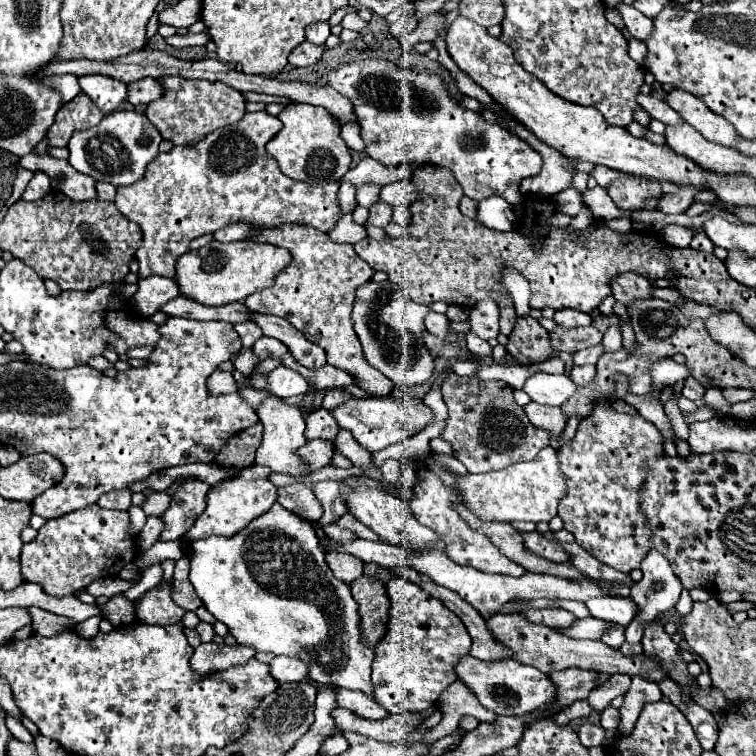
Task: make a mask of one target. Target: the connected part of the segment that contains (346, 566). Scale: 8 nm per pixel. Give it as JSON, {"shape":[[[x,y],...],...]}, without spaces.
{"shape":[[[326,553],[326,563],[332,569],[334,577],[344,583],[352,583],[364,572],[364,562],[346,553]]]}

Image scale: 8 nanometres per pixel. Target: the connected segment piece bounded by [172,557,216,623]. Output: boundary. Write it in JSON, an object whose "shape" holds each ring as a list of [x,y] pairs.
{"shape":[[[182,557],[176,561],[176,569],[174,569],[174,601],[184,607],[186,611],[194,611],[200,621],[206,623],[216,623],[216,619],[210,615],[210,611],[206,611],[202,599],[196,595],[192,583],[188,581],[188,571],[190,571],[190,561],[188,557]]]}

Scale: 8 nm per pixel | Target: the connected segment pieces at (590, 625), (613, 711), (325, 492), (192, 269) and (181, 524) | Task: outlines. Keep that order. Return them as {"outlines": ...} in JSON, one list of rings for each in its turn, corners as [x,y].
{"outlines":[[[[586,617],[586,619],[578,619],[578,623],[564,629],[564,633],[570,635],[572,639],[600,639],[604,635],[604,631],[608,631],[610,627],[614,627],[614,623]]],[[[608,705],[608,707],[602,711],[602,715],[600,715],[600,725],[602,725],[604,729],[616,729],[618,723],[620,723],[620,711],[618,711],[616,707]]],[[[320,481],[312,487],[316,499],[320,501],[324,515],[318,521],[320,525],[326,525],[330,521],[336,521],[340,515],[346,513],[346,505],[342,503],[342,491],[340,491],[340,481]]],[[[242,239],[234,243],[210,241],[202,251],[188,251],[176,263],[176,283],[184,297],[190,297],[204,305],[226,305],[234,301],[244,301],[246,295],[270,287],[276,275],[290,265],[292,255],[284,247],[274,247],[270,243],[258,243],[252,239]]],[[[200,480],[188,481],[180,489],[182,491],[172,497],[170,509],[162,515],[166,523],[160,535],[162,541],[180,539],[206,509],[206,495],[210,489],[207,483]]]]}

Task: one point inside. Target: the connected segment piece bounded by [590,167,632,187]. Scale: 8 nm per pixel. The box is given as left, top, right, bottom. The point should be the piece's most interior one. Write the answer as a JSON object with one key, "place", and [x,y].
{"place":[603,175]}

